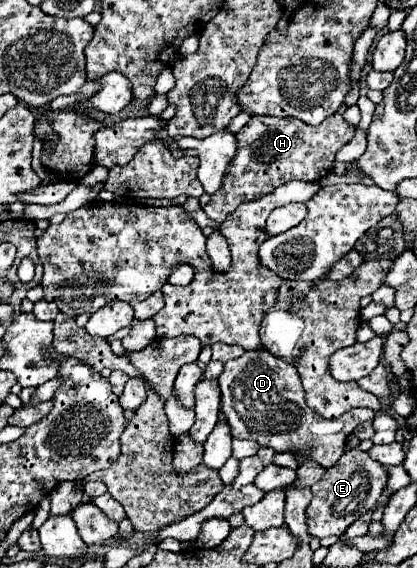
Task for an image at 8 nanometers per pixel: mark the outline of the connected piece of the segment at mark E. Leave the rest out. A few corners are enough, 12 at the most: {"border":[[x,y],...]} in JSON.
{"border":[[345,451],[311,487],[309,535],[341,537],[377,505],[387,469]]}

